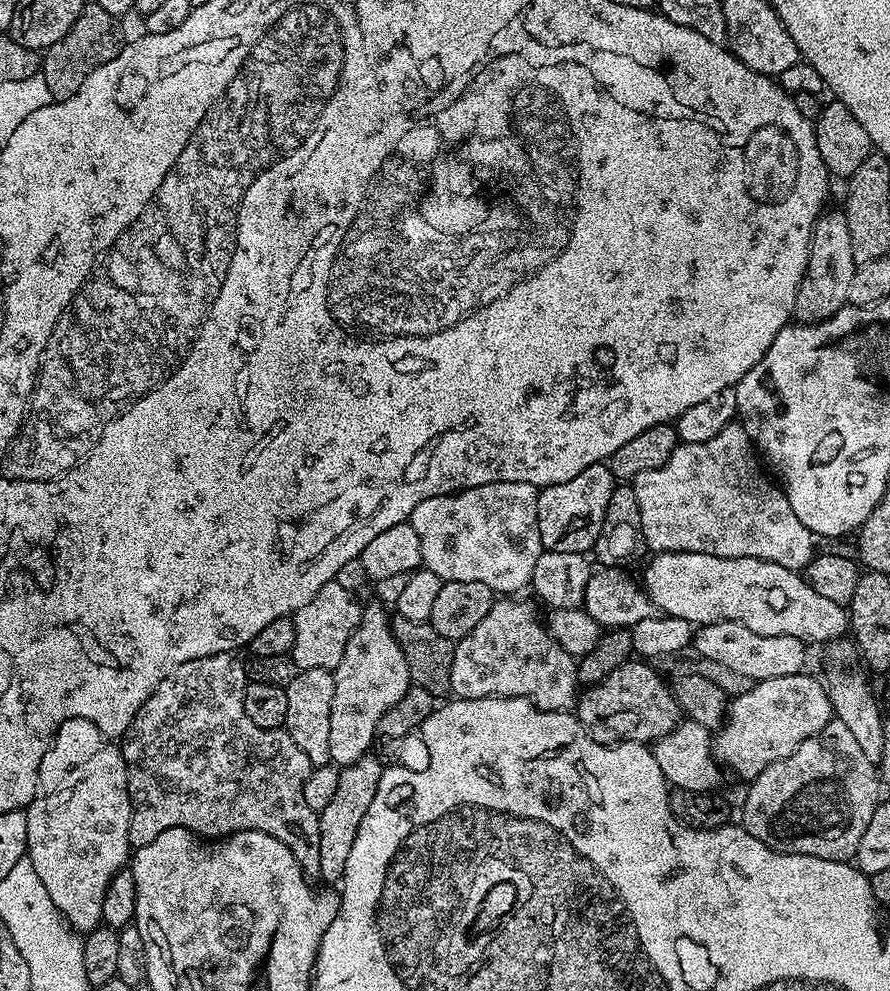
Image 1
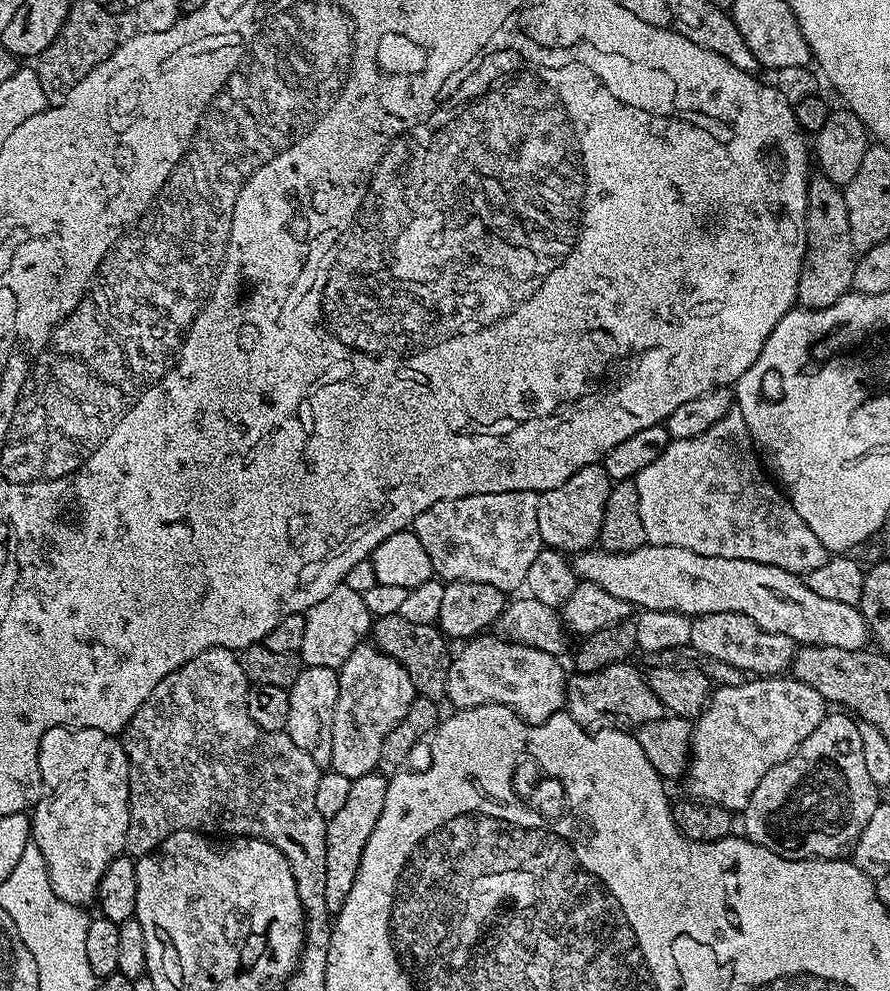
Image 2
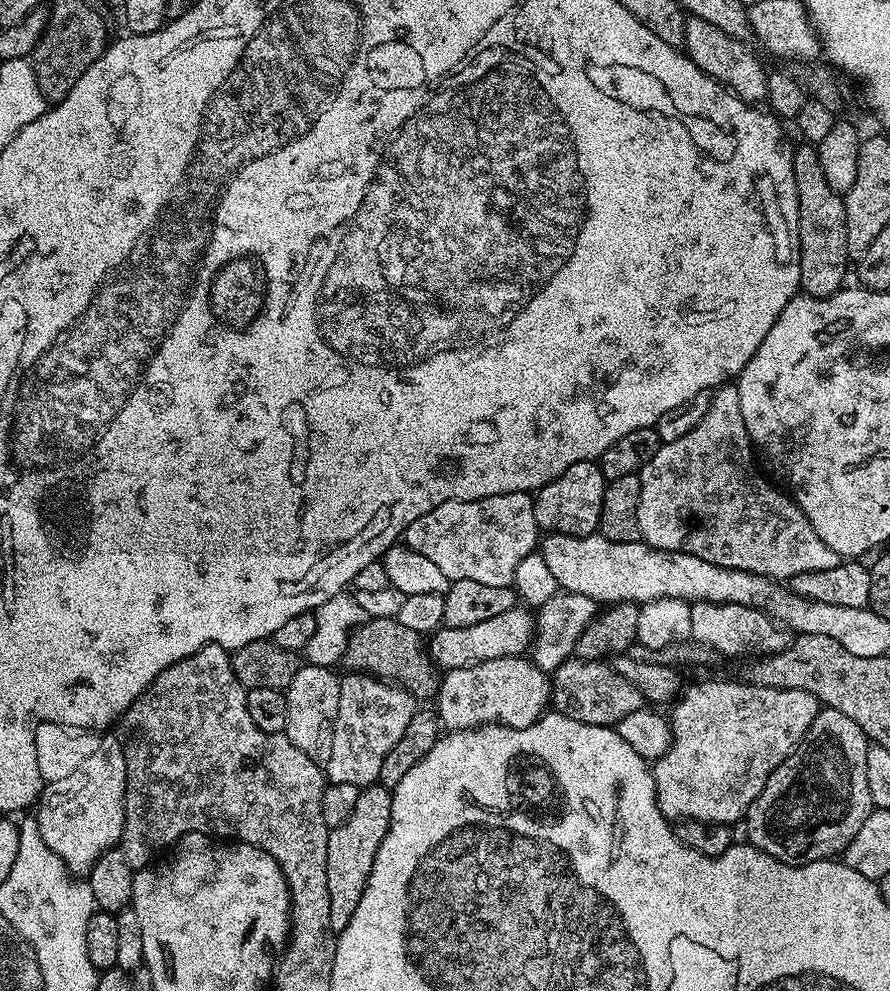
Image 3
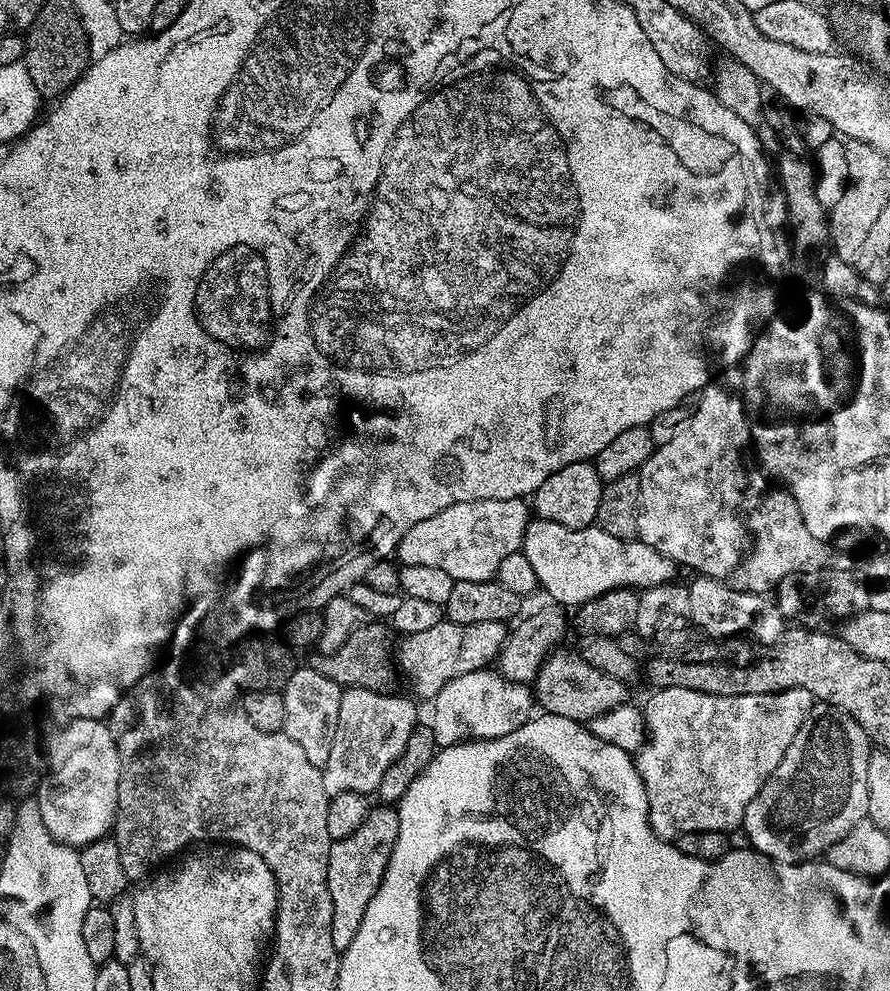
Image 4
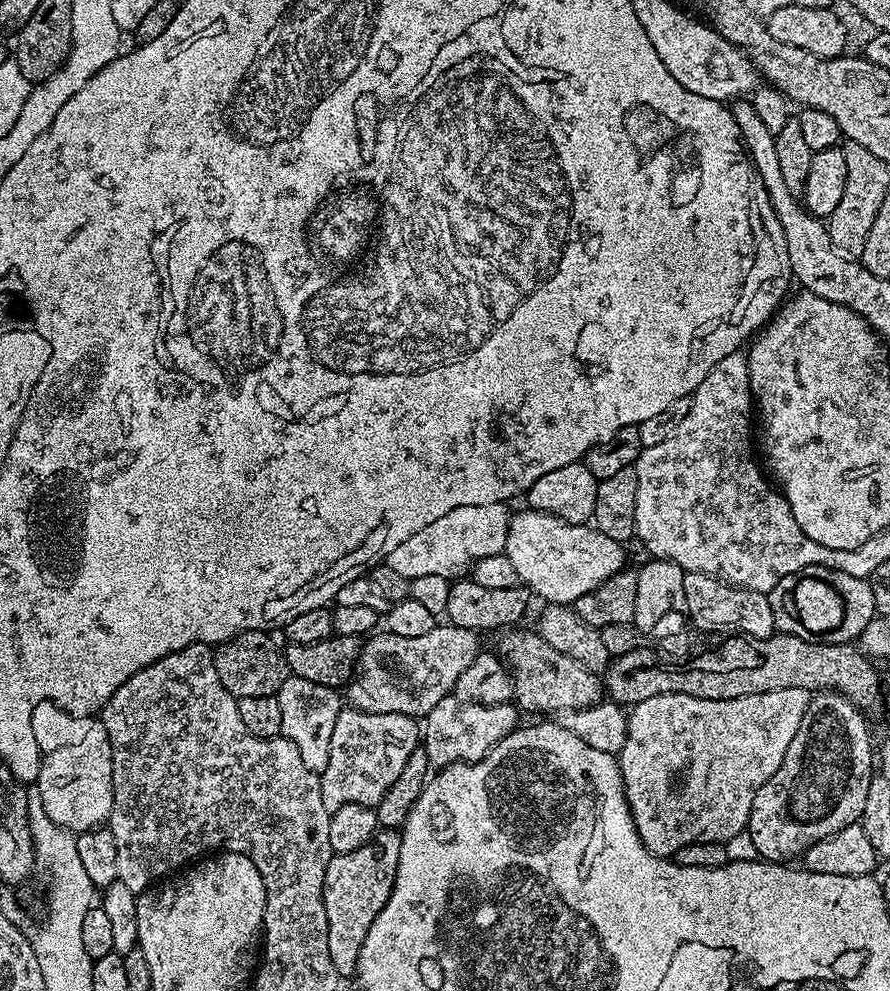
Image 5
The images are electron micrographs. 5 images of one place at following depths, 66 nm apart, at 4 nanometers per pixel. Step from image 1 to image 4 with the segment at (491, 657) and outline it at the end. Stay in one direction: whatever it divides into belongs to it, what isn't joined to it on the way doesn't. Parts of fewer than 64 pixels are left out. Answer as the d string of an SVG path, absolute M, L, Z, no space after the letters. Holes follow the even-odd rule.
M485 667L446 683L446 686L442 686L442 690L438 690L438 694L432 697L430 707L432 707L430 727L436 743L440 748L449 748L451 744L462 744L470 740L493 740L518 730L518 726L522 726L530 719L531 712L528 711L534 708L534 692L527 683L512 683L504 679L499 671Z

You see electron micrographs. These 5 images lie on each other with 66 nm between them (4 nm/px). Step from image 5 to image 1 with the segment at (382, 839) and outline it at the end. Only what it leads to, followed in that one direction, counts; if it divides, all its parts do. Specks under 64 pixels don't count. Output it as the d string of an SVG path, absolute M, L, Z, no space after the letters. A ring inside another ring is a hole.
M375 755L363 756L356 764L347 765L340 773L338 794L334 794L330 806L320 812L320 862L318 871L328 880L343 881L344 871L347 868L347 859L350 858L350 848L354 846L354 838L358 838L358 828L374 802L378 784L385 770L383 763L375 760Z

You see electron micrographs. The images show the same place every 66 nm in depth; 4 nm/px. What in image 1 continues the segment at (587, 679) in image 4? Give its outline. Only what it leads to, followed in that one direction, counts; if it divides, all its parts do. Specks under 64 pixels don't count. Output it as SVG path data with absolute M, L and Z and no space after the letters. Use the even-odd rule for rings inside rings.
M627 662L613 670L600 684L591 685L579 693L574 715L588 729L593 740L599 744L613 745L617 742L652 742L662 736L669 736L682 720L682 711L670 693L669 685L651 668L651 663Z

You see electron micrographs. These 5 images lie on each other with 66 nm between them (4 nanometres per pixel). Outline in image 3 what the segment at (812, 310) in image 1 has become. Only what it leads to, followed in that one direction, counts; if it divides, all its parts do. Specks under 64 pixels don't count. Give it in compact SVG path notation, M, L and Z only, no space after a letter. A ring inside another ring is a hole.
M800 142L792 153L794 186L798 190L800 221L800 286L807 295L830 297L845 287L844 275L850 272L850 253L846 242L846 206L841 193L826 182L820 153L813 145Z

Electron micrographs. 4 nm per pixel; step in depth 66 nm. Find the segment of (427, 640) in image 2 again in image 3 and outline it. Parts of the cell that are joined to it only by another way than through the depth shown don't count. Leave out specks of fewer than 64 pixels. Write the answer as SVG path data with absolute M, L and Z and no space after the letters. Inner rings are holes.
M394 616L365 619L364 623L352 632L342 664L343 667L348 667L349 673L362 672L402 687L420 702L428 699L431 701L440 690L442 676L436 665L432 663L431 656L428 655L425 637L410 630L409 627L402 626L402 623L398 622Z

